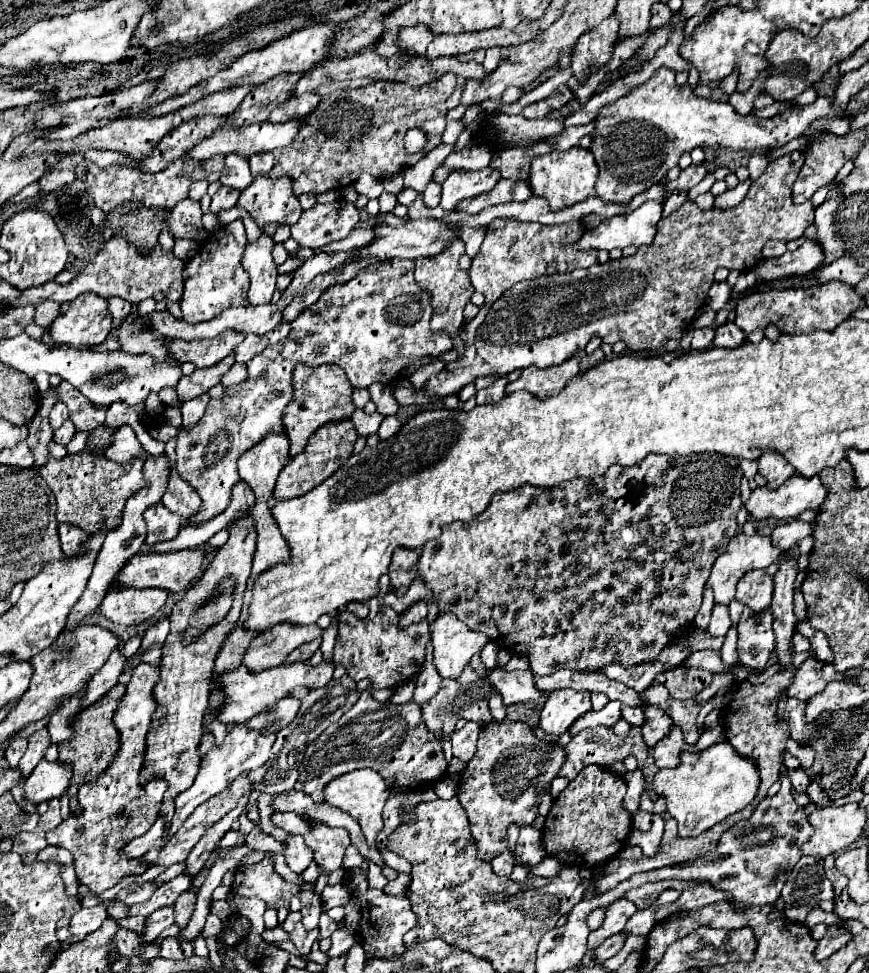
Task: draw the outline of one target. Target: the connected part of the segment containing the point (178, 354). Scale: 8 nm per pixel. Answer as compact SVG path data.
M225 330L211 340L169 340L169 354L179 362L193 362L197 368L209 368L221 362L239 342L243 342L245 334L237 330Z

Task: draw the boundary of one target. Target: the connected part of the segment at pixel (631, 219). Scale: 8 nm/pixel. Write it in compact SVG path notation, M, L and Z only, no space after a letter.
M651 200L629 214L617 214L591 228L577 242L581 250L613 250L627 246L651 244L657 236L657 222L661 220L663 202Z

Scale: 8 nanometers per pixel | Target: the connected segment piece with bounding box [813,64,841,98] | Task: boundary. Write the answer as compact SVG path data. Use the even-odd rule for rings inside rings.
M839 64L831 66L831 70L827 70L827 72L823 74L823 78L813 84L817 96L833 98L833 96L835 96L835 90L837 90L837 86L839 86L839 80L841 80L839 76L841 76L841 74L839 74Z

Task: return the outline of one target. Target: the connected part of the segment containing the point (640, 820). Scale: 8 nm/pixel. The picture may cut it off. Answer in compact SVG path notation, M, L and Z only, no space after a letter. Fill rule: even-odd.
M637 812L635 814L635 818L633 818L633 828L637 828L637 830L641 830L641 832L647 832L649 828L651 828L651 814L647 814L647 812Z

